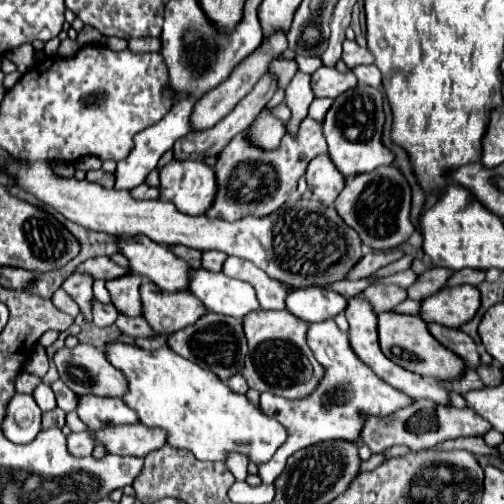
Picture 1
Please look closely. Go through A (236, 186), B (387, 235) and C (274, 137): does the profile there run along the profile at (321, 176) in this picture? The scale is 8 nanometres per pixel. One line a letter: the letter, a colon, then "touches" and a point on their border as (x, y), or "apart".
A: touches (311, 160)
B: touches (340, 191)
C: apart

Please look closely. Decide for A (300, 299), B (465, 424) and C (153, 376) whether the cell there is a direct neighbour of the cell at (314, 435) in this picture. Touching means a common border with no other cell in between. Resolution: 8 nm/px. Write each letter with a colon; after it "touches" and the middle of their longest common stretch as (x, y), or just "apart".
A: touches (320, 321)
B: touches (381, 416)
C: touches (281, 425)

